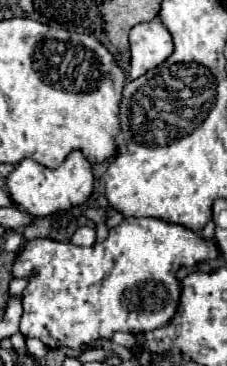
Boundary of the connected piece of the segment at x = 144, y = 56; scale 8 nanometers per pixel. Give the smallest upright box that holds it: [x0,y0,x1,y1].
[129,19,173,79]

